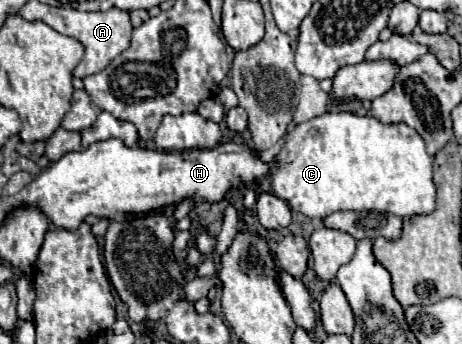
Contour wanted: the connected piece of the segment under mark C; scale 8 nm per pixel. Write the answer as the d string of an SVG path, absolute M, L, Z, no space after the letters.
M326 112L308 122L300 122L286 134L280 152L276 154L276 168L270 174L272 194L286 200L292 210L320 218L340 212L390 212L400 218L414 214L430 214L434 210L436 188L432 182L432 158L426 154L420 134L406 124L380 124L374 116L356 116L350 112Z

